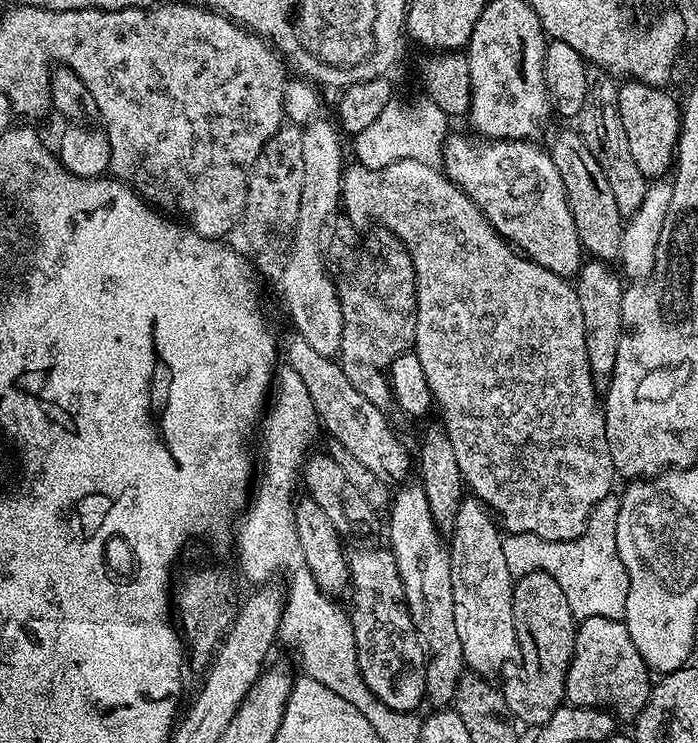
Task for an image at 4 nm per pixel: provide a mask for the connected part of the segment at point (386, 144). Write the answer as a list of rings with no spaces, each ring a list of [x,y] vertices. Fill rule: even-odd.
[[[394,98],[378,114],[377,120],[365,130],[355,133],[355,161],[368,169],[385,169],[394,162],[410,160],[439,167],[443,163],[444,145],[450,135],[450,118],[434,106],[432,101],[421,100],[404,108],[400,98]]]

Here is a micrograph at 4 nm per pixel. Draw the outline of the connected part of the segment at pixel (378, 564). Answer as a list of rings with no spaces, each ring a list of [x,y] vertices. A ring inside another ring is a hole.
[[[382,546],[360,548],[349,553],[348,573],[348,615],[354,630],[360,676],[388,709],[415,711],[415,707],[425,699],[427,657],[406,606],[396,559],[389,549]]]

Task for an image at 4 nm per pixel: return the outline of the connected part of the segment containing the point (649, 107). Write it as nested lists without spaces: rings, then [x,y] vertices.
[[[628,80],[620,84],[618,110],[622,114],[622,126],[626,126],[630,155],[638,170],[649,178],[667,177],[676,158],[676,145],[680,142],[682,108],[678,100],[664,88],[641,84],[639,80]]]

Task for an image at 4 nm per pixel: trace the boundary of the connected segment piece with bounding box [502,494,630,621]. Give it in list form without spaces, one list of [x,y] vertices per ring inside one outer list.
[[[609,494],[592,511],[587,522],[587,529],[578,539],[546,540],[532,534],[509,533],[502,538],[503,554],[506,566],[510,569],[513,579],[520,579],[526,574],[542,572],[550,574],[561,587],[566,600],[570,602],[570,610],[579,621],[588,617],[604,617],[621,620],[626,614],[626,594],[630,590],[630,582],[626,574],[626,566],[617,552],[617,520],[620,500],[617,495]]]

